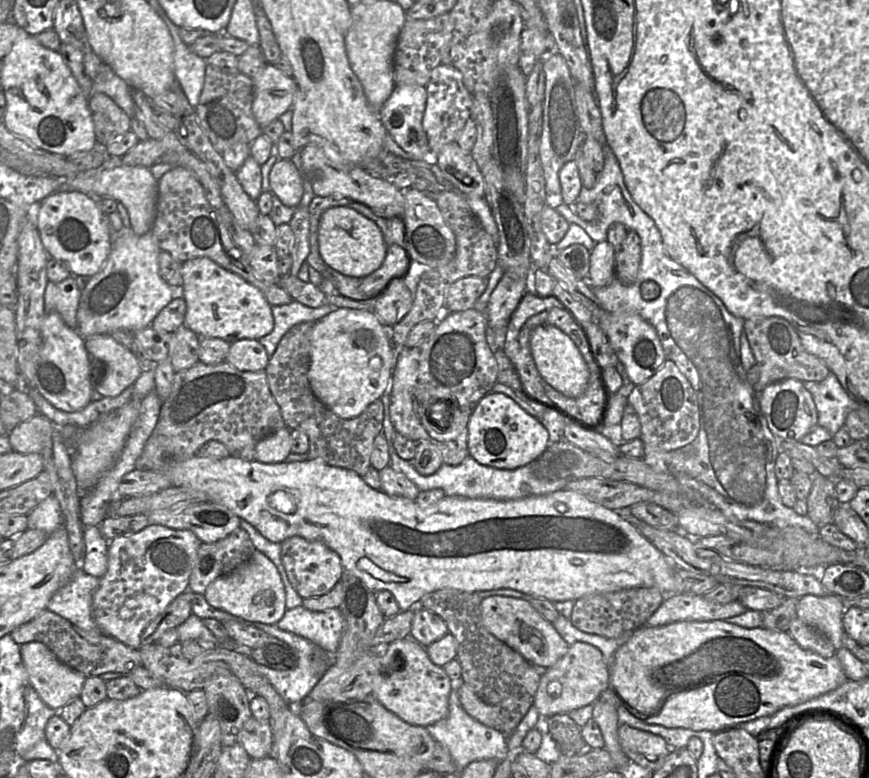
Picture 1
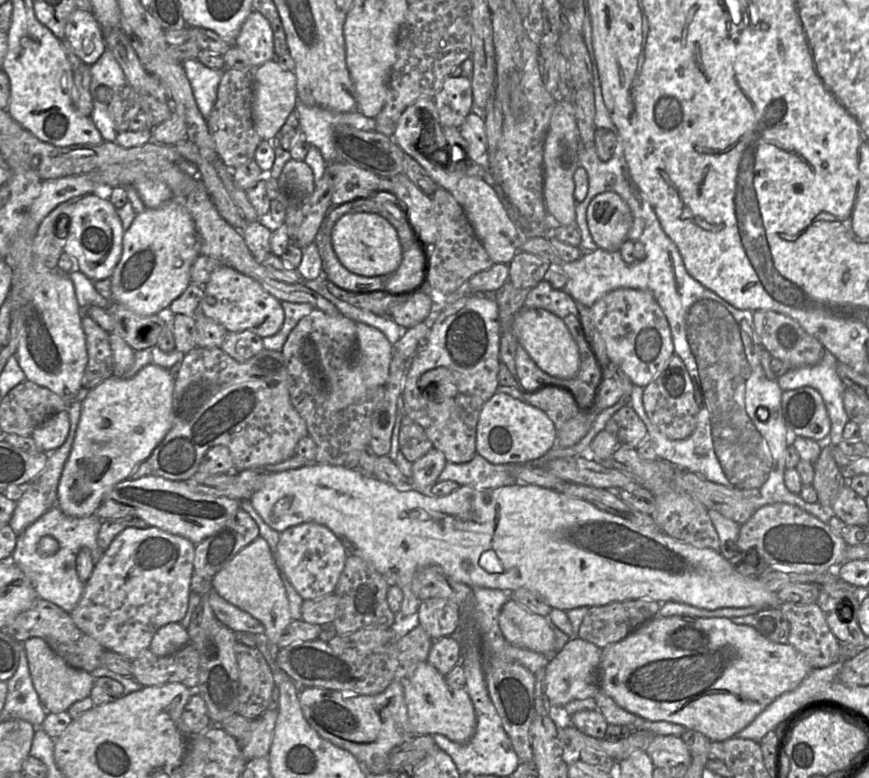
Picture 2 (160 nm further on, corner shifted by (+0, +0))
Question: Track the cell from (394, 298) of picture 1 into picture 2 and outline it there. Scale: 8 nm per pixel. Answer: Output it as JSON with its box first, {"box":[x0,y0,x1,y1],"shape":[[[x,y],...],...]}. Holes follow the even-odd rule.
{"box":[389,292,433,329],"shape":[[[417,292],[398,305],[392,306],[389,316],[399,326],[409,329],[422,323],[429,315],[433,302],[424,292]]]}

